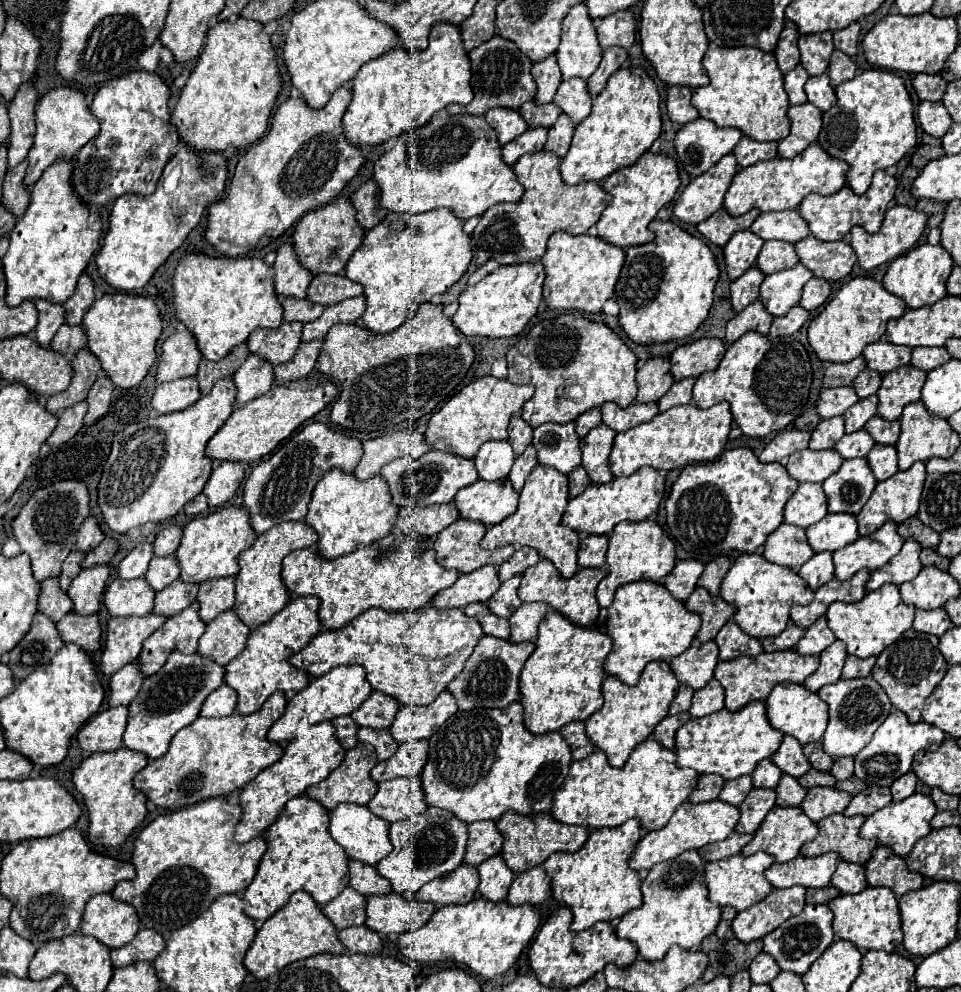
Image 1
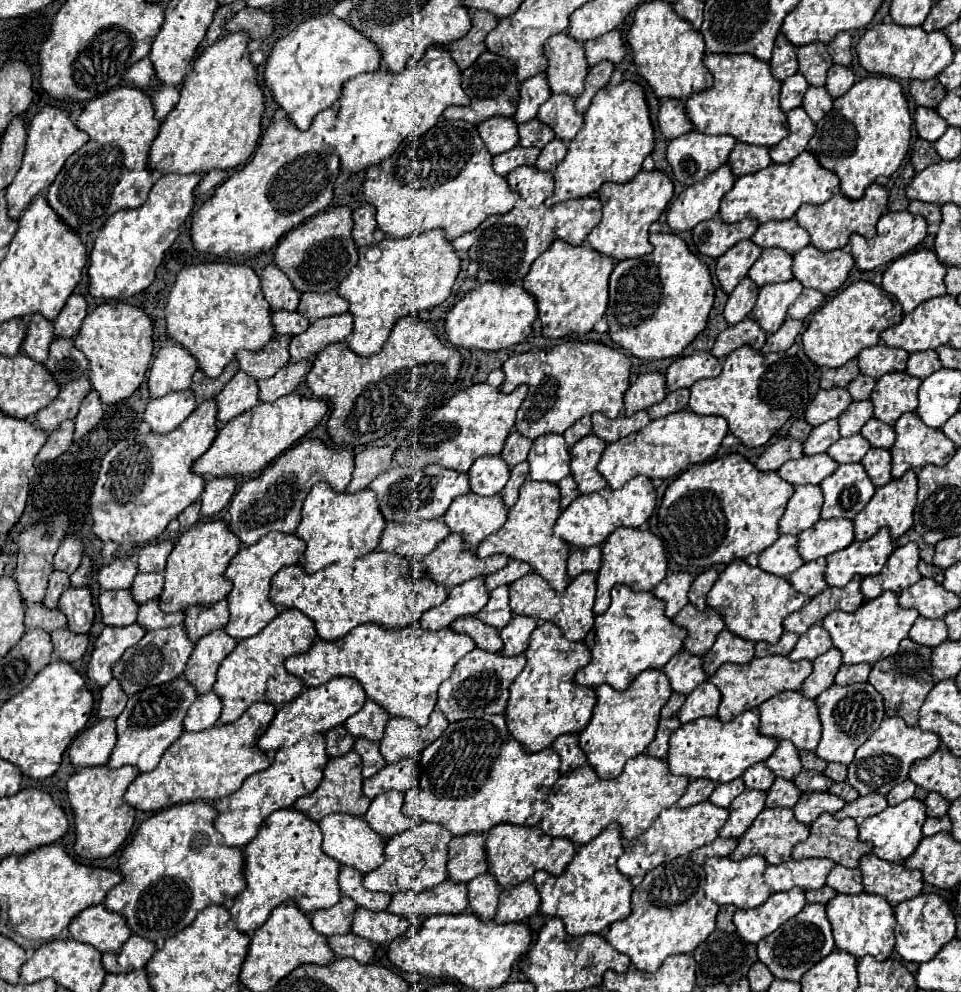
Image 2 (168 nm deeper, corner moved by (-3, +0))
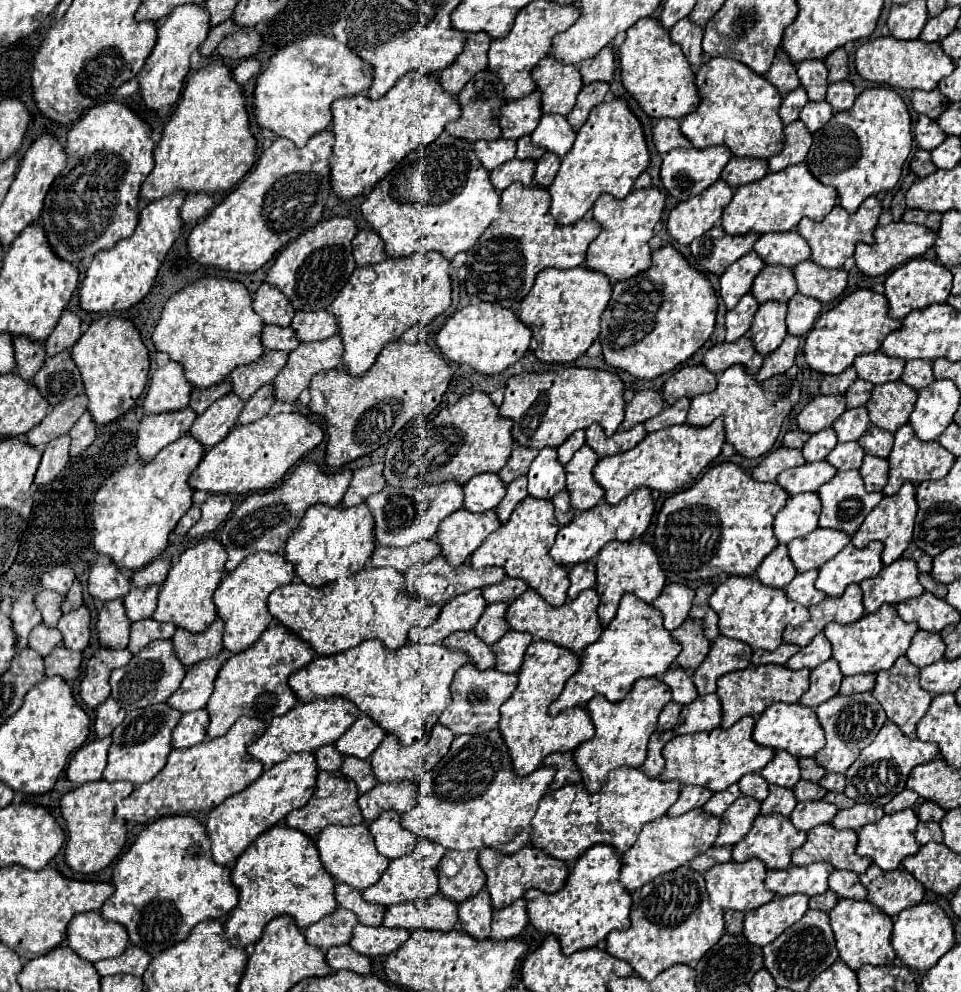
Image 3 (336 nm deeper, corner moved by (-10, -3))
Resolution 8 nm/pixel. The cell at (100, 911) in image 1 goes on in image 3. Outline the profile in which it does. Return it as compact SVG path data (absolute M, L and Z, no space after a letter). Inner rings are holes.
M79 913L67 927L67 945L85 961L117 957L127 947L129 937L119 923L105 921L99 913Z

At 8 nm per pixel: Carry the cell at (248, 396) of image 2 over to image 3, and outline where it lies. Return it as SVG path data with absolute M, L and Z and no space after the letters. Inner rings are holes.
M233 393L221 397L203 415L195 419L195 423L189 429L189 435L195 437L207 449L217 445L235 427L235 419L241 413L243 405L245 401L241 401Z

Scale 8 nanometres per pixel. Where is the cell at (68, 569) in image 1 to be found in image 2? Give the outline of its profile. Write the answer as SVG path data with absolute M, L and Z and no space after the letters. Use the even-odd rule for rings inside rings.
M52 572L50 574L50 584L48 584L48 592L44 596L44 602L48 608L56 608L58 600L62 596L62 592L70 586L70 576L66 572Z

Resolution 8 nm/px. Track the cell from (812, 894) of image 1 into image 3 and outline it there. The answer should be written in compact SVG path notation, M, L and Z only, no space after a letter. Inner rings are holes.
M825 891L821 895L815 895L809 899L809 909L819 909L819 911L831 911L839 897L833 891Z

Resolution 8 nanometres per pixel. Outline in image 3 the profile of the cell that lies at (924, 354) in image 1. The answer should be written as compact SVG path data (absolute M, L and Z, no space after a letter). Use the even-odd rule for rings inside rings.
M907 361L905 371L901 375L901 381L909 387L913 387L915 391L931 385L935 381L933 371L931 371L931 361Z

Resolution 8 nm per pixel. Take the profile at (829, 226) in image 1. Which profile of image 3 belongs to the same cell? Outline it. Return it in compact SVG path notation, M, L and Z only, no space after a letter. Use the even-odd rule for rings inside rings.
M871 197L871 199L865 199L853 215L843 211L843 207L835 205L821 223L815 223L805 217L797 225L797 233L809 243L811 261L815 261L819 267L825 267L825 269L839 269L839 267L843 267L845 259L849 259L853 255L853 249L859 241L873 243L873 231L877 227L879 215L881 215L881 203L875 197Z

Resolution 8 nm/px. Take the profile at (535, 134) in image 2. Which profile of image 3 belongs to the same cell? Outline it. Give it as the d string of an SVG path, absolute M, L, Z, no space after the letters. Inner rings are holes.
M525 135L517 141L517 157L519 159L529 159L529 161L537 161L545 151L539 149L539 147L533 147L531 145L531 137Z

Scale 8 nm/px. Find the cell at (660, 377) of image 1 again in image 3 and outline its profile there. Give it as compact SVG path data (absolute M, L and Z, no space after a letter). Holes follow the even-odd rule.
M639 391L635 397L625 405L625 419L621 423L621 429L629 431L637 423L645 423L647 419L659 415L663 411L665 403L657 391Z

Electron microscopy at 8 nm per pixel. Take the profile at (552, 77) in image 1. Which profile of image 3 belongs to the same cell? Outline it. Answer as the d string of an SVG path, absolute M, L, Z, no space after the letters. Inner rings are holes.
M533 91L531 95L511 101L501 107L499 111L499 127L501 127L501 139L519 139L523 135L531 135L531 131L537 127L541 119L541 99L539 91Z

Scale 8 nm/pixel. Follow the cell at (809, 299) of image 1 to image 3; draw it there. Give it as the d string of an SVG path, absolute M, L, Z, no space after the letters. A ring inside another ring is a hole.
M795 293L787 303L787 333L797 337L805 335L813 327L819 313L821 313L821 303L817 299Z

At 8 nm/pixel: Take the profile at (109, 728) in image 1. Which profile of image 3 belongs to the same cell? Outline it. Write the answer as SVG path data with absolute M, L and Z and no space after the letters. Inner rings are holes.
M105 737L101 741L91 741L83 745L69 761L67 765L67 779L75 785L93 783L103 779L103 767L107 765L107 751L111 745L111 737Z

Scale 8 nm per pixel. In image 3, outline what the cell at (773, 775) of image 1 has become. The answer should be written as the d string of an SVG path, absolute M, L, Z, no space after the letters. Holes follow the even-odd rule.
M747 773L743 779L739 779L739 791L741 795L763 801L769 793L769 783L759 773Z

